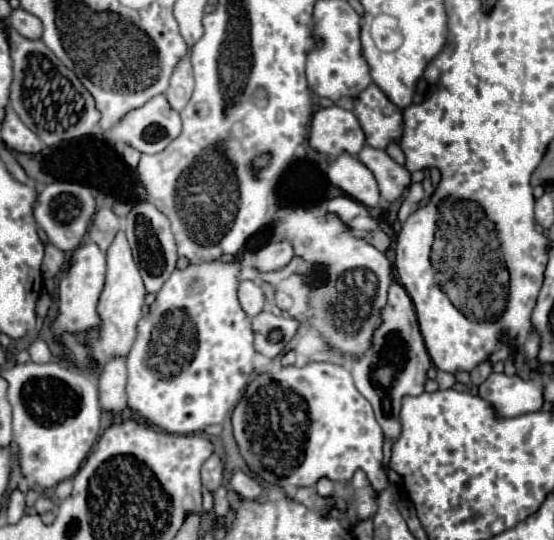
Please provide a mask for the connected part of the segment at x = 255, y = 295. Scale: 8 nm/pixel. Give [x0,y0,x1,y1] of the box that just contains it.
[237,280,265,316]

